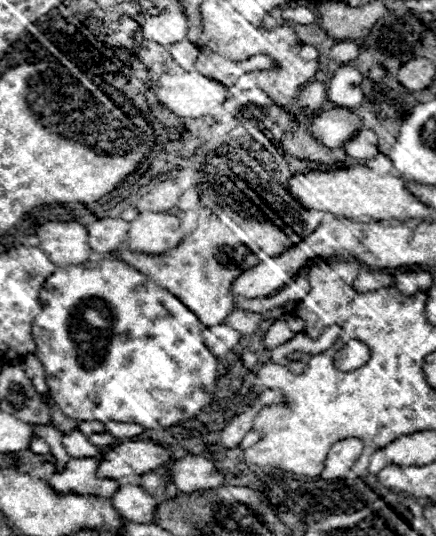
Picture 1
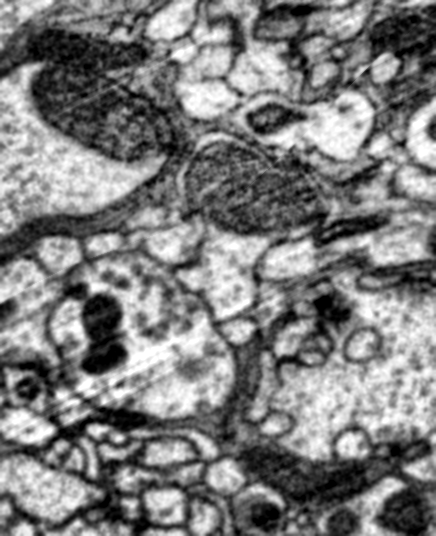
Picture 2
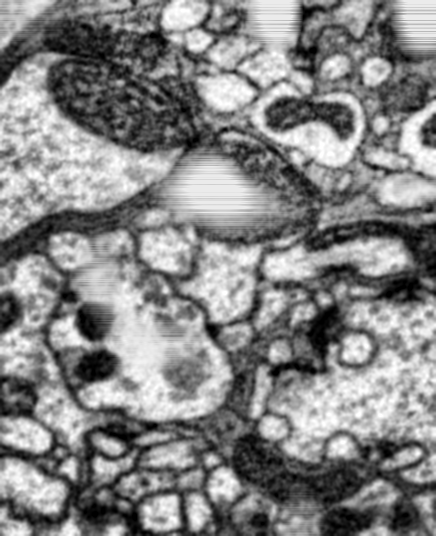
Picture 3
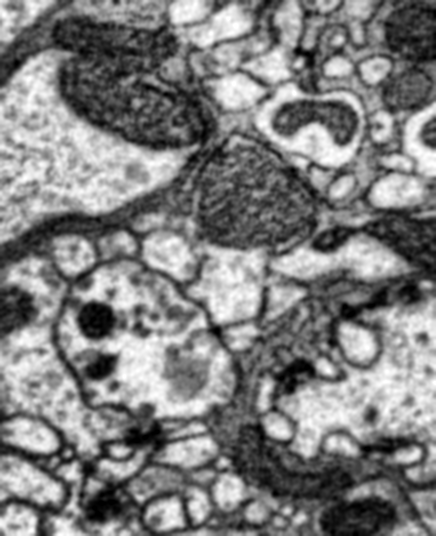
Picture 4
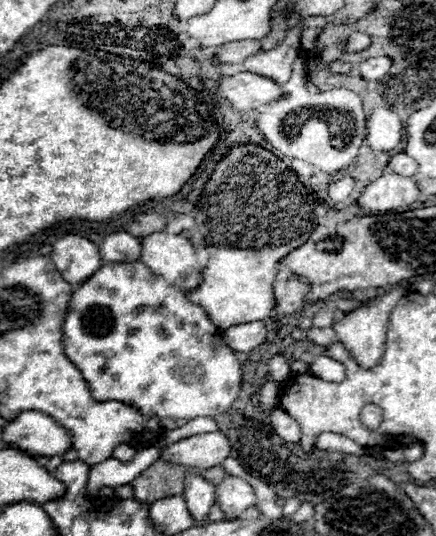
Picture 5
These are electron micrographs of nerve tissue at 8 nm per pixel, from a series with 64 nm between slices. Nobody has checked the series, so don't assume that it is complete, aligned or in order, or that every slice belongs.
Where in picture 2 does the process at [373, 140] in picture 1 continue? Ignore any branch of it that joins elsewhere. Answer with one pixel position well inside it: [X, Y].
[382, 147]

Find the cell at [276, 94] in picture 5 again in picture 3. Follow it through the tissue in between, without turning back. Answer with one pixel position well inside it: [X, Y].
[228, 93]

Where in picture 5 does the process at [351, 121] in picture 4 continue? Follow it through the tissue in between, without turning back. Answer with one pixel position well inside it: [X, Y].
[327, 129]

